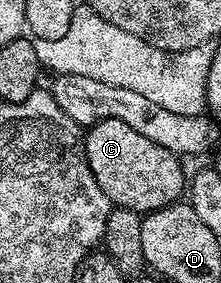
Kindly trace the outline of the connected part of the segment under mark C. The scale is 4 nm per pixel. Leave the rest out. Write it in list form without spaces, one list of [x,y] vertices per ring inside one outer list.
[[[120,118],[101,120],[85,129],[84,155],[111,205],[139,214],[175,203],[188,184],[188,176],[182,173],[183,161],[175,153],[152,142],[152,138],[144,138],[144,134],[120,122]]]

